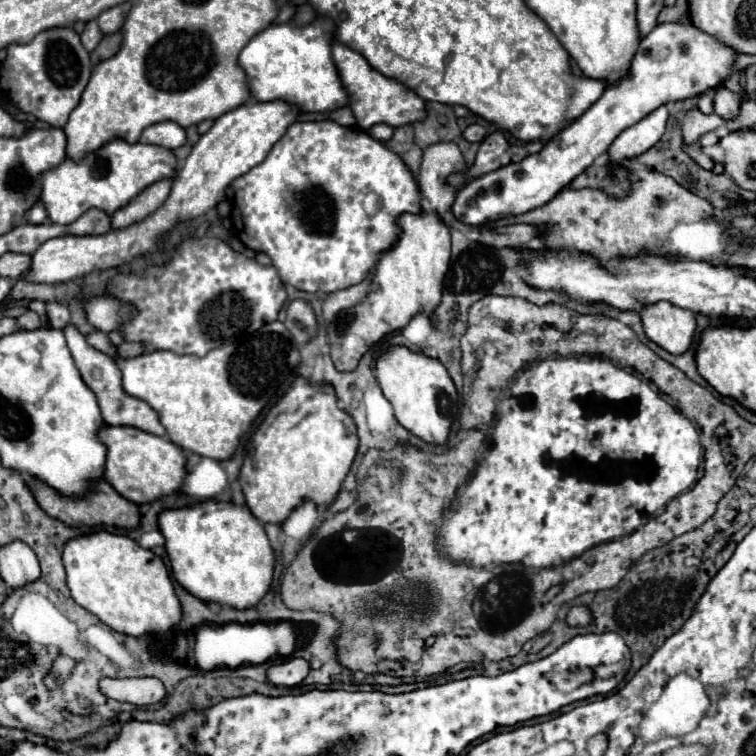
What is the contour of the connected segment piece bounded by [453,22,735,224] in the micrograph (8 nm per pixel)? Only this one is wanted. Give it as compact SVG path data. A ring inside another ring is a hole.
M659 24L647 34L633 56L627 76L607 86L603 96L587 108L575 122L557 132L541 152L513 162L495 172L473 178L463 186L453 204L453 212L465 224L483 224L499 216L523 214L549 202L573 178L577 178L591 162L607 152L613 140L631 124L667 102L677 102L703 94L719 86L731 74L735 50L721 44L713 36L697 30L693 24Z

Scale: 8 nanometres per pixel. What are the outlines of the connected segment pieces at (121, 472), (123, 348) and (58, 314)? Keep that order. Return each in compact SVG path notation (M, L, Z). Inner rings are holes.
M103 424L97 432L97 438L107 446L107 458L105 458L105 472L103 478L127 500L135 504L151 502L155 498L167 496L177 492L183 486L185 480L185 454L183 450L149 432L143 432L139 428L131 426L109 426Z
M123 342L117 348L119 358L135 358L135 356L139 356L143 352L145 352L145 346L143 344L133 344L133 342Z
M47 302L47 316L53 328L65 328L71 320L71 314L65 304L61 302Z

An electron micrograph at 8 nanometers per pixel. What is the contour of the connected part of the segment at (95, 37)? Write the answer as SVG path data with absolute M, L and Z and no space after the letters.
M89 20L89 22L87 22L87 26L85 26L85 30L81 32L81 42L83 42L85 50L87 50L87 52L91 52L91 50L99 44L99 40L101 40L101 38L103 38L103 32L99 30L97 20Z

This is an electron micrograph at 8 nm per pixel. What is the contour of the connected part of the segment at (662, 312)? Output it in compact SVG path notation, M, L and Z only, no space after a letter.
M659 302L639 308L643 328L649 340L659 344L671 354L683 354L695 334L695 314L685 308L675 308L675 304Z

